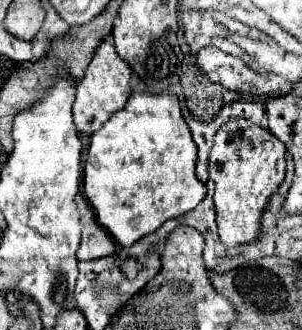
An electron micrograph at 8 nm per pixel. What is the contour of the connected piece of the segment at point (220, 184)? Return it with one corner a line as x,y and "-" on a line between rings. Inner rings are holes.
235,117
221,125
209,155
209,177
215,181
213,203
217,211
219,237
227,247
249,243
257,237
261,213
273,191
285,177
285,145
261,125

